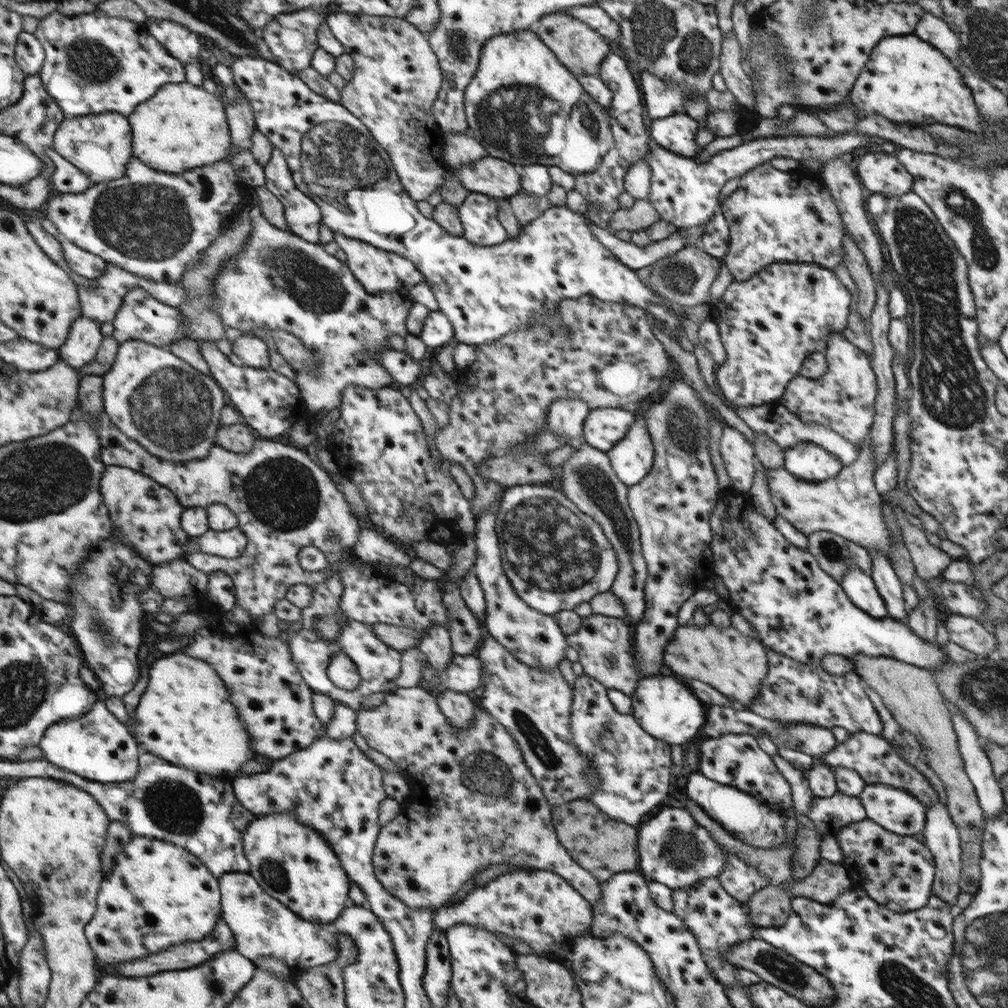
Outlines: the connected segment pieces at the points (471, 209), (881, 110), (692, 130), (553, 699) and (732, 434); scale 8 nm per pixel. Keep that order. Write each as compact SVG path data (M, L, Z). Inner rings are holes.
M470 193L458 207L464 238L483 247L505 243L509 236L498 219L498 208L494 197Z
M912 34L887 37L877 46L878 48L873 49L874 56L870 56L870 64L865 64L866 72L862 72L862 80L854 84L854 106L862 118L880 114L894 122L920 122L920 124L938 122L979 135L984 132L985 119L978 113L972 89L966 86L957 66L952 66L952 62L946 56L942 56L928 41Z
M687 113L651 121L650 128L656 144L682 157L692 157L701 152L694 141L699 130L698 120Z
M489 635L476 651L476 656L482 659L481 680L485 686L485 692L478 698L478 704L486 712L492 714L500 724L505 725L506 730L514 736L518 742L518 748L522 750L524 764L529 766L529 772L537 778L538 784L545 793L546 800L550 806L562 806L570 801L588 797L592 789L600 787L597 777L593 774L594 768L590 766L590 760L580 756L580 752L574 746L573 737L570 736L570 687L558 668L550 672L540 672L534 670L534 666L524 664L506 646L500 644L496 639Z
M724 424L719 451L732 488L749 492L755 477L756 449L753 443L736 428Z

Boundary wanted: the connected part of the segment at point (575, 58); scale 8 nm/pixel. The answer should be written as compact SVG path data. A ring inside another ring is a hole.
M562 12L544 16L533 30L540 36L540 40L553 50L557 60L566 65L566 68L574 76L577 74L590 74L598 77L597 72L601 70L601 64L604 62L605 57L608 56L608 52L612 50L596 29L590 28L588 24L579 20L578 17L569 16L569 14Z

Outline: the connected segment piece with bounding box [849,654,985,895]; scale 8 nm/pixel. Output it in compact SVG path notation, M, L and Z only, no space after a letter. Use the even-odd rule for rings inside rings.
M858 654L850 656L854 663L854 670L860 674L864 685L874 689L886 708L892 713L892 717L898 721L906 732L916 736L918 742L926 752L926 760L929 766L936 772L938 779L944 785L948 796L948 812L958 827L962 850L962 871L958 886L962 893L976 894L980 890L980 856L984 856L980 844L985 838L984 818L980 800L976 798L974 788L968 772L965 770L965 760L962 759L958 748L958 735L954 731L952 717L950 717L949 704L946 702L940 686L934 681L928 669L923 669L903 663L886 656L864 656Z

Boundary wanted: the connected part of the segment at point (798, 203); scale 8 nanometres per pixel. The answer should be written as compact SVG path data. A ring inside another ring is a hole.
M770 163L758 165L754 170L740 176L738 188L728 195L721 204L721 212L728 219L730 238L728 251L720 260L726 266L734 281L750 279L764 267L772 263L816 263L824 268L835 269L845 256L845 237L848 230L838 212L832 192L824 190L824 206L810 206L810 186L812 180L804 176L800 169L782 172Z

